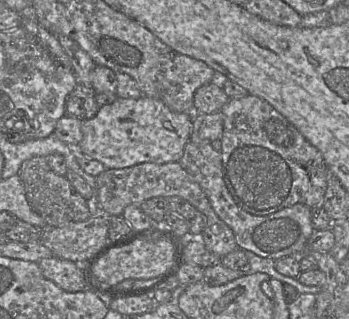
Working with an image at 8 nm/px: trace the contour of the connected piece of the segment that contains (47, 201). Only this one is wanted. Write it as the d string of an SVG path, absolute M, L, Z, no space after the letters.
M46 156L25 160L18 175L23 183L25 196L32 209L42 216L48 227L63 226L70 222L85 221L91 217L85 200L65 176L58 175L49 166Z

